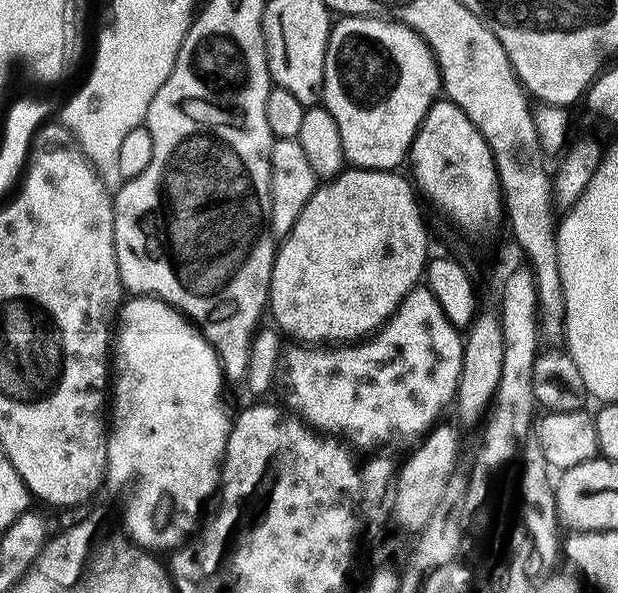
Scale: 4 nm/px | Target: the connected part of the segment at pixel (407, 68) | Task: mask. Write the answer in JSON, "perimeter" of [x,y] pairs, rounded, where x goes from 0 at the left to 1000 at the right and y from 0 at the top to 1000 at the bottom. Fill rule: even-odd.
{"perimeter":[[[663,51],[660,57],[536,57],[532,61],[532,81],[526,101],[526,142],[523,143],[523,172],[526,182],[545,202],[545,216],[552,223],[552,243],[555,245],[555,265],[570,282],[584,287],[631,287],[647,285],[650,273],[660,272],[665,246],[676,228],[678,214],[696,189],[704,172],[712,170],[717,148],[717,130],[710,120],[710,110],[704,101],[704,89],[691,79],[691,71],[675,56]]]}

